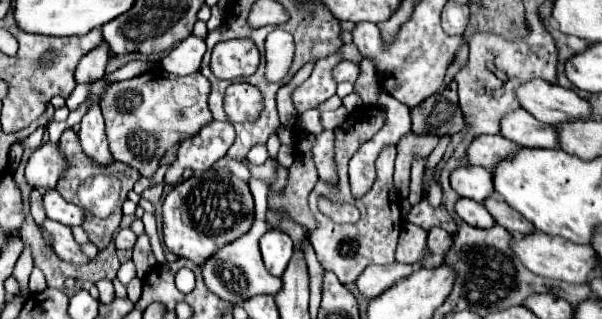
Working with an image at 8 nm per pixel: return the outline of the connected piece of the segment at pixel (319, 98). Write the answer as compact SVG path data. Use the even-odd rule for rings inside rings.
M328 55L324 59L320 59L316 63L316 69L312 71L312 75L292 91L292 103L296 107L296 111L306 111L310 107L316 107L318 103L330 99L332 95L336 95L336 85L334 81L330 81L330 69L340 61L340 57Z

